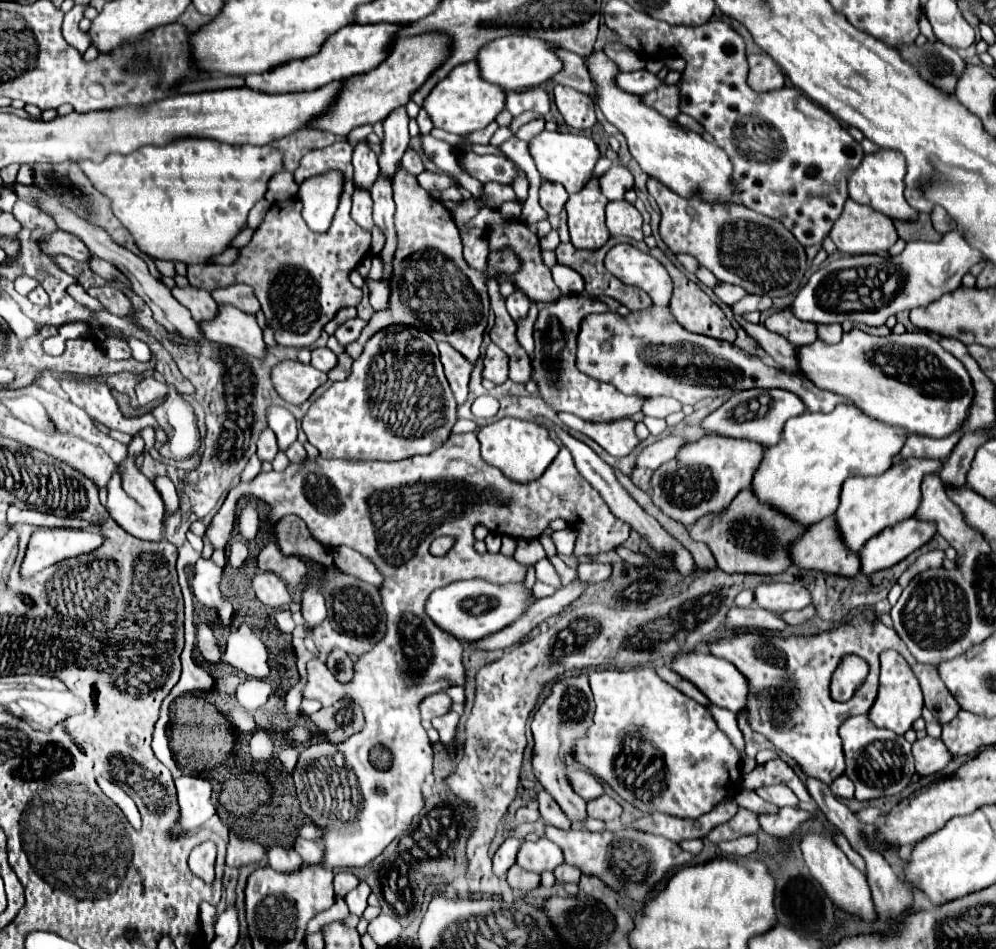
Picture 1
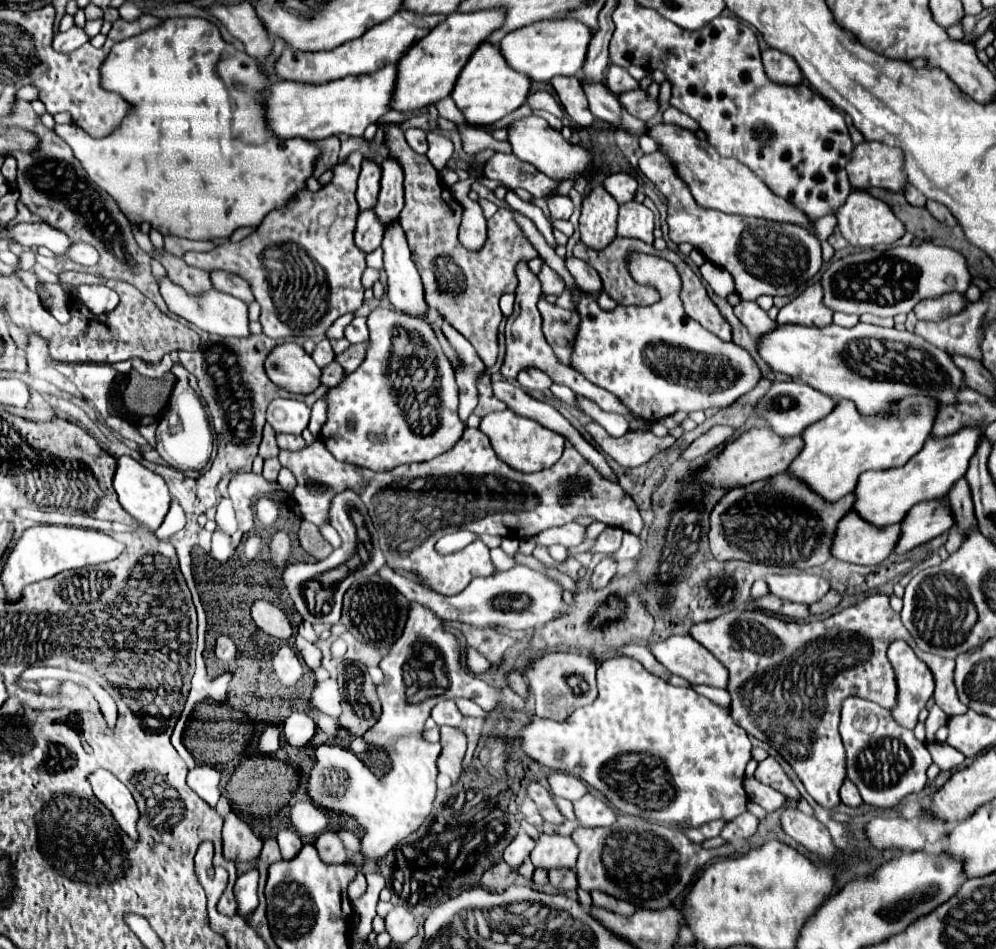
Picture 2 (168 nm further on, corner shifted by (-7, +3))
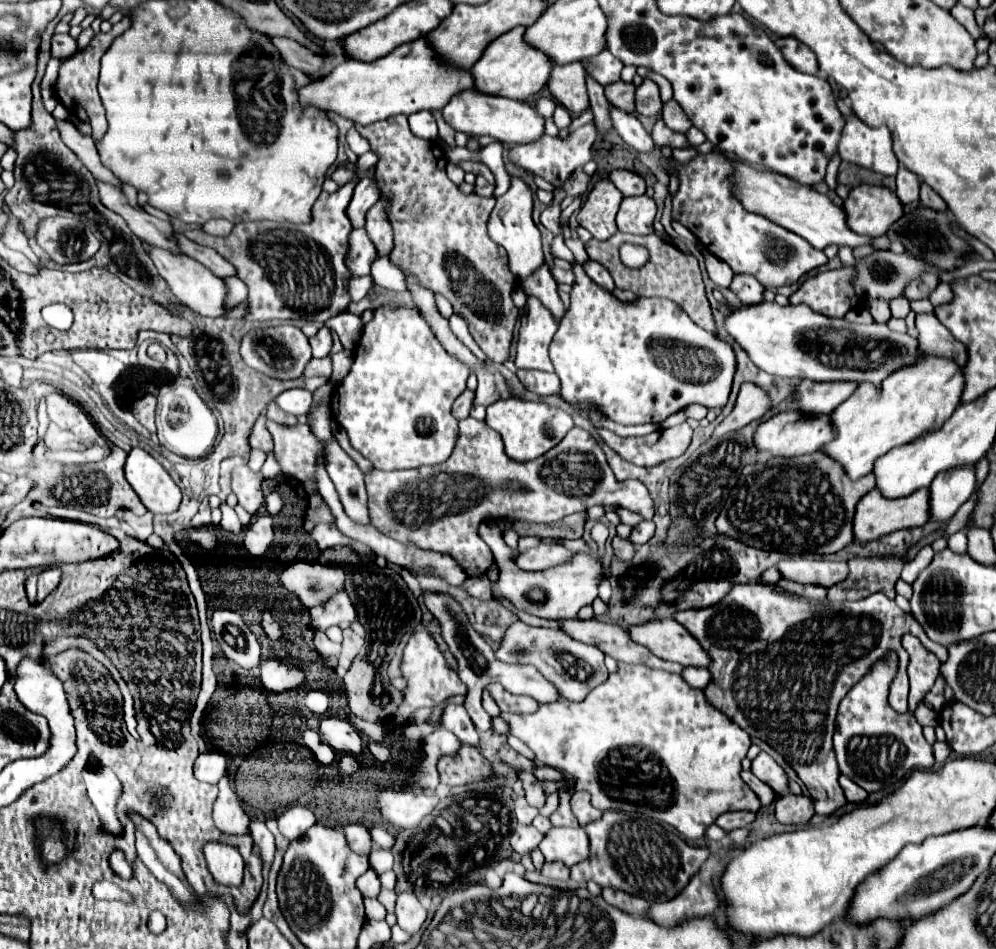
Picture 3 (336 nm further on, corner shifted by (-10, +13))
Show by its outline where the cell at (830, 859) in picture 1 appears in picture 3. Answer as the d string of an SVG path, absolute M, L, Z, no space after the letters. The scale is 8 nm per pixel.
M785 790L775 800L775 818L781 824L805 826L813 814L813 800L807 794L793 794Z

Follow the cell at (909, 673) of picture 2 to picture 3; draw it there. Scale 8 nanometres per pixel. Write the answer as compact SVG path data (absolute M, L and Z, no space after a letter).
M913 634L903 636L903 648L909 652L909 712L913 712L939 676L939 660Z

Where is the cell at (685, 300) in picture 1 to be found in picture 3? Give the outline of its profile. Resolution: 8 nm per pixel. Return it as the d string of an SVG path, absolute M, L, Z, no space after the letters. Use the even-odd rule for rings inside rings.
M617 232L613 234L609 240L599 242L599 240L589 240L585 244L585 250L589 254L591 260L603 264L609 274L615 280L615 286L621 290L631 290L637 296L659 296L659 298L669 298L673 302L677 302L695 324L699 324L703 330L707 332L715 332L715 324L713 324L713 316L711 316L711 306L707 302L705 296L705 286L701 280L701 272L699 272L699 264L695 260L693 254L685 254L679 248L675 248L673 244L665 242L663 238L659 238L657 234L649 234L649 236L631 236L631 234L623 234ZM623 242L631 242L631 244L639 244L645 246L649 250L649 262L645 262L641 268L627 268L621 260L619 260L619 246Z

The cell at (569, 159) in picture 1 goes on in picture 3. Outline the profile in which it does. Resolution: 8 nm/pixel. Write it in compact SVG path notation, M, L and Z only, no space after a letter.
M475 88L451 96L451 100L441 112L443 112L443 120L451 128L455 128L457 132L465 132L469 136L489 134L501 140L503 144L529 144L543 136L545 120L537 114L537 110L529 108L519 100L511 100L503 96L485 96L483 92L475 92Z

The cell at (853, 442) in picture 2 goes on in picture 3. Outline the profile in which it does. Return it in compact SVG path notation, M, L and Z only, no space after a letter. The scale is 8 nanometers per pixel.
M923 354L919 364L893 372L879 388L875 388L875 384L859 384L859 388L831 414L837 436L823 446L823 452L835 458L851 480L859 480L869 474L875 460L891 448L909 444L927 430L939 428L961 404L963 386L963 368L935 354Z

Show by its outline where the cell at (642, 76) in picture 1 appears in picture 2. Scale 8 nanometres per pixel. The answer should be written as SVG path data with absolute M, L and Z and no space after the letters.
M610 66L610 72L608 72L608 82L606 86L614 92L614 94L622 94L622 92L628 92L628 90L636 90L640 86L638 80L634 80L626 68L622 66Z

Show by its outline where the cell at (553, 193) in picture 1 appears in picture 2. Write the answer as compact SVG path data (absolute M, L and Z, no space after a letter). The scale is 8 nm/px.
M552 194L552 198L546 198L548 200L548 208L550 208L550 216L552 218L562 218L562 220L568 220L572 210L574 210L574 204L570 200L570 196L564 196L564 194Z

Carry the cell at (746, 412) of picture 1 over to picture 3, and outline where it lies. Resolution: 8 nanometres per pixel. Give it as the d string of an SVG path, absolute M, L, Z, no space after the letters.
M801 380L797 386L797 402L801 412L809 416L831 414L839 404L843 404L853 392L857 384L851 382L813 382Z

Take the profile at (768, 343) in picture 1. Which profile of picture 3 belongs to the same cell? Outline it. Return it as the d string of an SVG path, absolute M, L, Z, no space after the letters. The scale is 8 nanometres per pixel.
M735 274L729 288L731 288L731 292L737 294L737 298L739 298L743 304L763 302L763 286L755 280L755 276Z

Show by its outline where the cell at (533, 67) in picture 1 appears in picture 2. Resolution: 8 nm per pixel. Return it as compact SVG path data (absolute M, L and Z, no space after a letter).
M578 20L560 22L536 22L506 34L500 40L500 52L508 66L520 74L528 74L532 82L548 82L554 76L576 76L584 64L586 48L590 42L590 30Z

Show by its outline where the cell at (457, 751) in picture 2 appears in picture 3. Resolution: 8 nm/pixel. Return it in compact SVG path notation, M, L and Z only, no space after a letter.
M461 746L455 758L441 758L439 762L439 776L443 784L449 786L465 786L469 782L487 780L493 776L491 762L481 756L481 752L473 746Z

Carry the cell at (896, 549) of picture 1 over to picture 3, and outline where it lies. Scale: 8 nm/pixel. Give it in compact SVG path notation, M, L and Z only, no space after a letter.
M955 468L955 472L939 472L931 484L931 520L949 522L961 504L977 490L975 468Z

